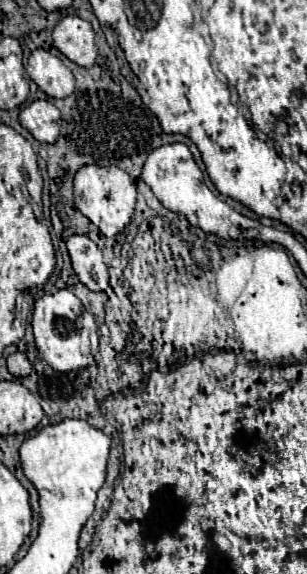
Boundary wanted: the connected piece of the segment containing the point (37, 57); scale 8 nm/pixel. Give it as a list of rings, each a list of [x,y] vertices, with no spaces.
[[[43,48],[31,52],[25,70],[29,78],[51,98],[67,98],[75,88],[71,70],[57,56]]]

